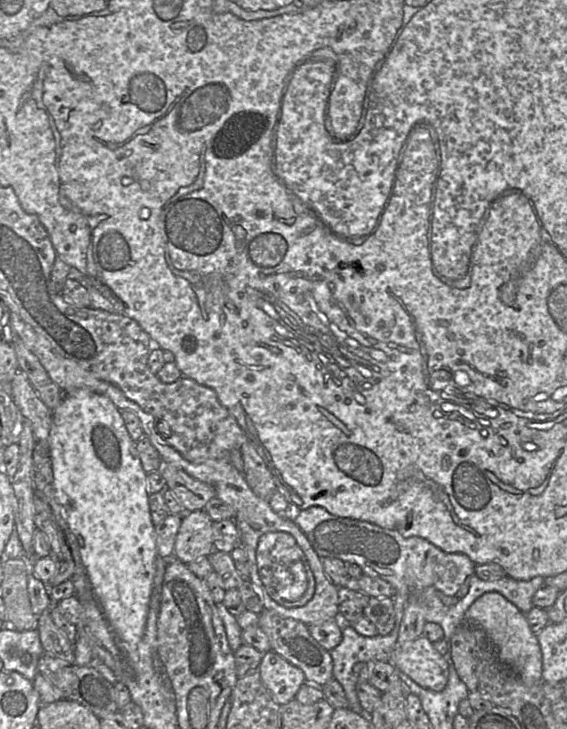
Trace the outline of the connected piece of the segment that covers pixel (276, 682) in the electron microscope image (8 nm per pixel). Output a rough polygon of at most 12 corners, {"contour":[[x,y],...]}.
{"contour":[[272,650],[263,653],[262,683],[279,705],[306,682],[300,668]]}

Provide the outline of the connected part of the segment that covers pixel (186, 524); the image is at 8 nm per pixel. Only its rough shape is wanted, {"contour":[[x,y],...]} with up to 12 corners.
{"contour":[[203,510],[185,514],[174,544],[189,564],[213,550],[213,521]]}

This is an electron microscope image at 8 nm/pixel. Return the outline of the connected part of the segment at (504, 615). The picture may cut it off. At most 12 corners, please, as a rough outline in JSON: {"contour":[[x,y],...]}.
{"contour":[[484,593],[464,620],[483,629],[498,660],[524,685],[544,682],[526,615]]}

